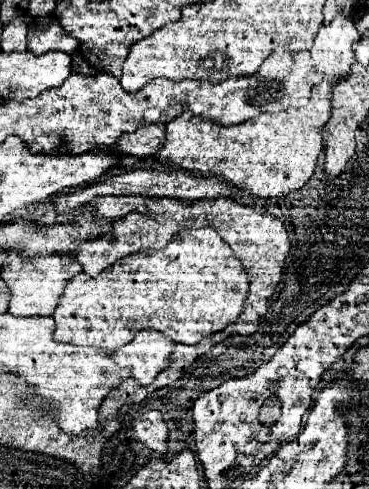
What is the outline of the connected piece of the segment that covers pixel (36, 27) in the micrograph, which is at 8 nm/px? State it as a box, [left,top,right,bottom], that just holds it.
[28,17,78,55]

